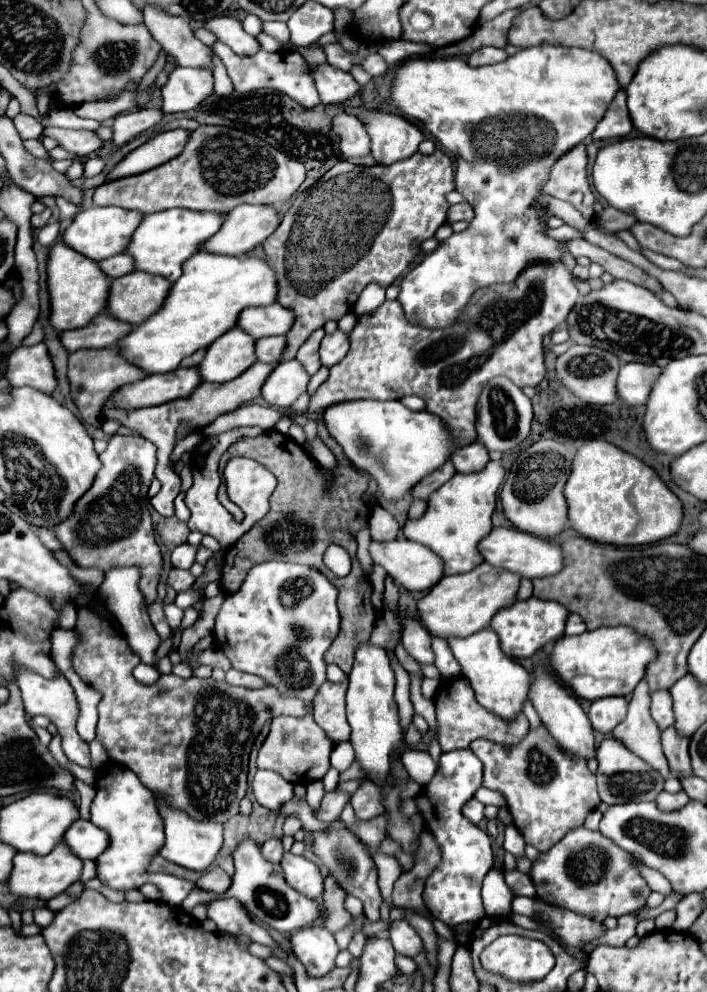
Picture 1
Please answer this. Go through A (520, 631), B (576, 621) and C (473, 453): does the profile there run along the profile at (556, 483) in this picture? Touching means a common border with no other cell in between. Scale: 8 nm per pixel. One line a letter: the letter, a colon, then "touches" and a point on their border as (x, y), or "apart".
A: apart
B: apart
C: apart

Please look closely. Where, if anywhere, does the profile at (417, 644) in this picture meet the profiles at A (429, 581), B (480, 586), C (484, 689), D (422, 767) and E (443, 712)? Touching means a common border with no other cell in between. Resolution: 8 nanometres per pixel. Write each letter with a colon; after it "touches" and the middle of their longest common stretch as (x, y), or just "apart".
A: apart
B: touches (423, 626)
C: apart
D: apart
E: apart

